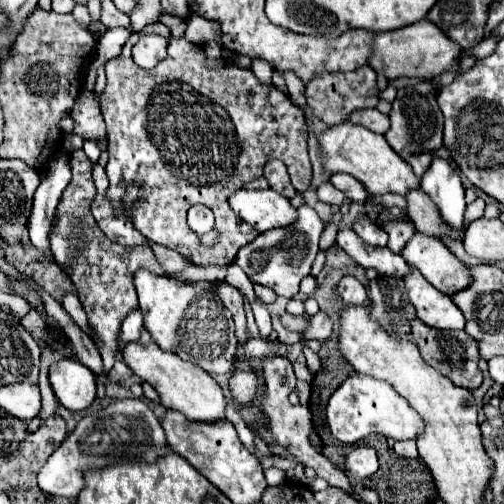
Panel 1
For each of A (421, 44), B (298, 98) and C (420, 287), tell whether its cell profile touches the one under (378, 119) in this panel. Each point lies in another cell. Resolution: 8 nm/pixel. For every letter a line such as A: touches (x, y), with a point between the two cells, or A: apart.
A: apart
B: apart
C: apart

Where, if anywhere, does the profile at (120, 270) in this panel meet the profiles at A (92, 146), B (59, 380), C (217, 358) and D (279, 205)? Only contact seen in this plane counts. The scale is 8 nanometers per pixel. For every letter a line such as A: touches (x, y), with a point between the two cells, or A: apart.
A: touches (87, 155)
B: touches (95, 389)
C: touches (134, 284)
D: apart

